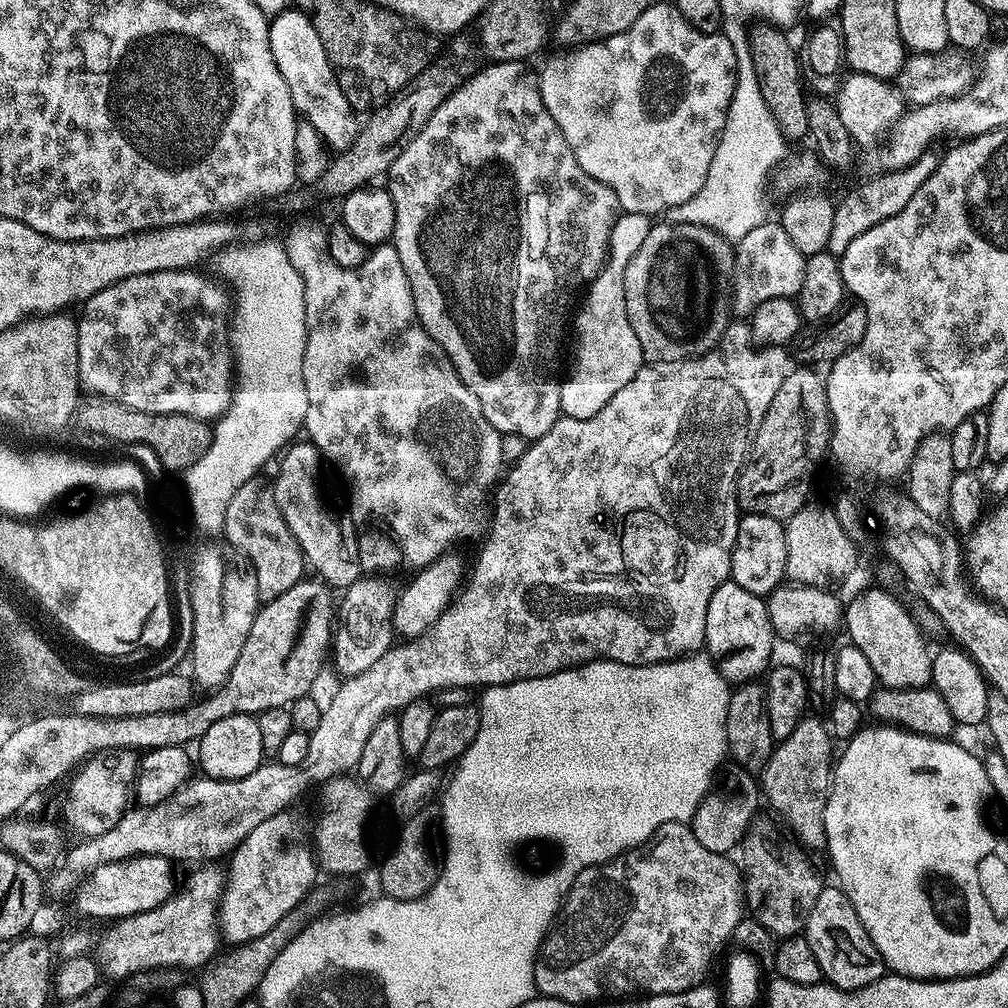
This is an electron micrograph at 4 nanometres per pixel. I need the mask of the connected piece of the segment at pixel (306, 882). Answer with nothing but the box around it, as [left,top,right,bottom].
[218,811,317,942]

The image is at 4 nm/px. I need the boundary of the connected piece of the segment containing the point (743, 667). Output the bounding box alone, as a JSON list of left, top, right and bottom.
[704,578,774,685]

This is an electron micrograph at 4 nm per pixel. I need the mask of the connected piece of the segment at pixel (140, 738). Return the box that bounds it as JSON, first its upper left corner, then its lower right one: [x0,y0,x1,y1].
[52,578,334,780]

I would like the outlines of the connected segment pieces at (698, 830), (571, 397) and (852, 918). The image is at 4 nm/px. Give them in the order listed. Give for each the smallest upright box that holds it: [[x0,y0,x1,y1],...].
[[690,770,762,854],[560,211,653,418],[802,886,886,992]]

